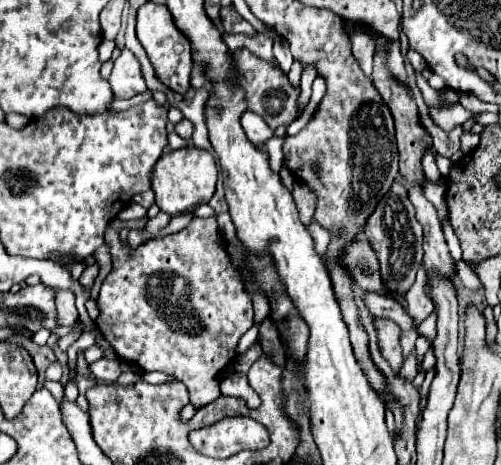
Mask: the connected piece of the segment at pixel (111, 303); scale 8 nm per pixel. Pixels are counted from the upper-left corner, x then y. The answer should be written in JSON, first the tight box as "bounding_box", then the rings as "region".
{"bounding_box":[97,217,253,407],"region":[[[193,217],[191,223],[175,235],[159,241],[147,241],[139,247],[121,243],[115,229],[107,229],[105,237],[113,261],[113,271],[103,281],[97,299],[99,316],[97,326],[103,337],[115,349],[117,357],[139,365],[143,371],[163,371],[175,375],[177,381],[189,389],[191,403],[203,407],[215,401],[219,391],[217,375],[235,361],[235,347],[241,335],[253,325],[253,305],[249,293],[241,289],[237,271],[229,263],[225,239],[217,235],[217,219]]]}

